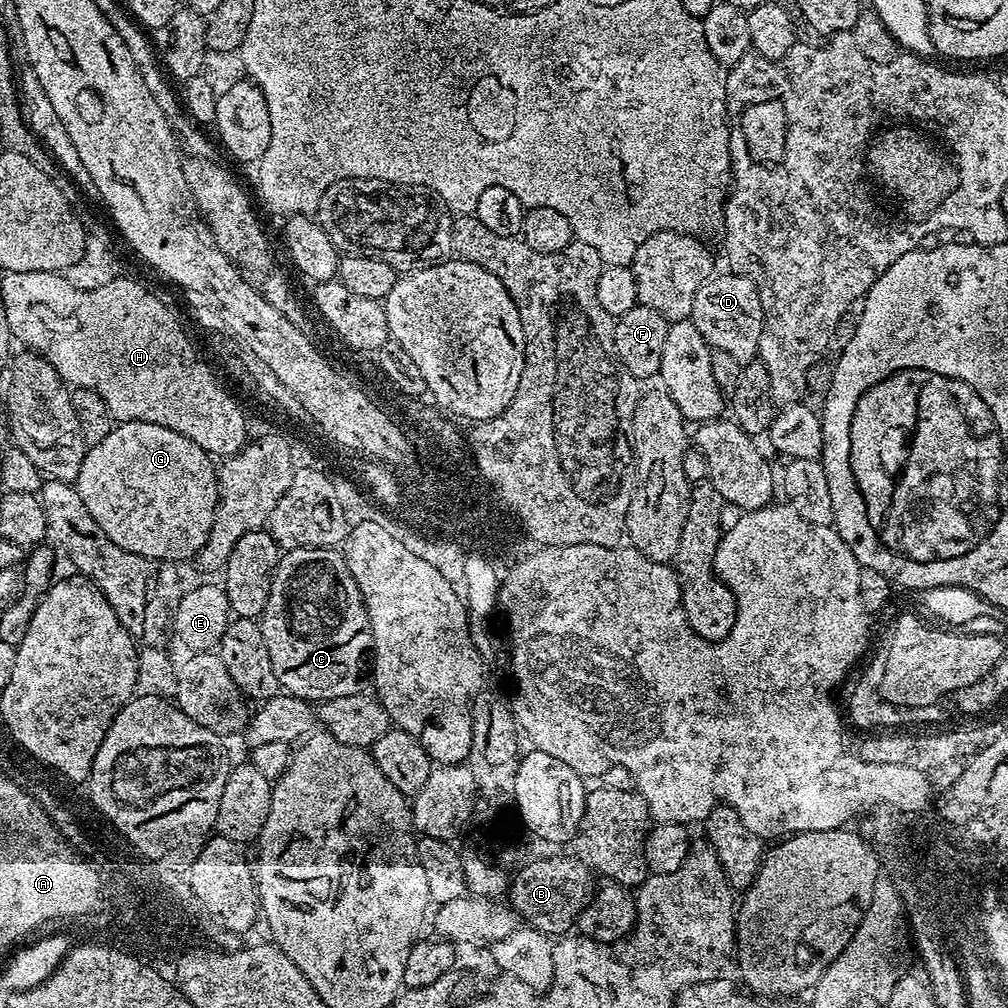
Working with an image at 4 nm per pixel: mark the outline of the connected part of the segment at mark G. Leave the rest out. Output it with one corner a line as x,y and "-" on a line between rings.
126,420
113,426
102,442
85,451
74,486
106,538
122,546
122,550
147,560
188,562
199,557
214,524
220,495
216,485
218,468
212,463
210,453
202,450
198,442
186,438
186,434
150,422

